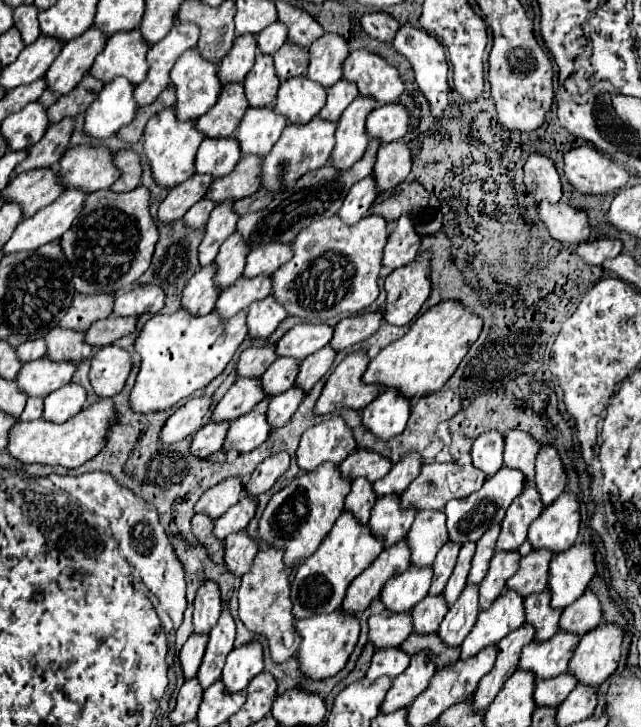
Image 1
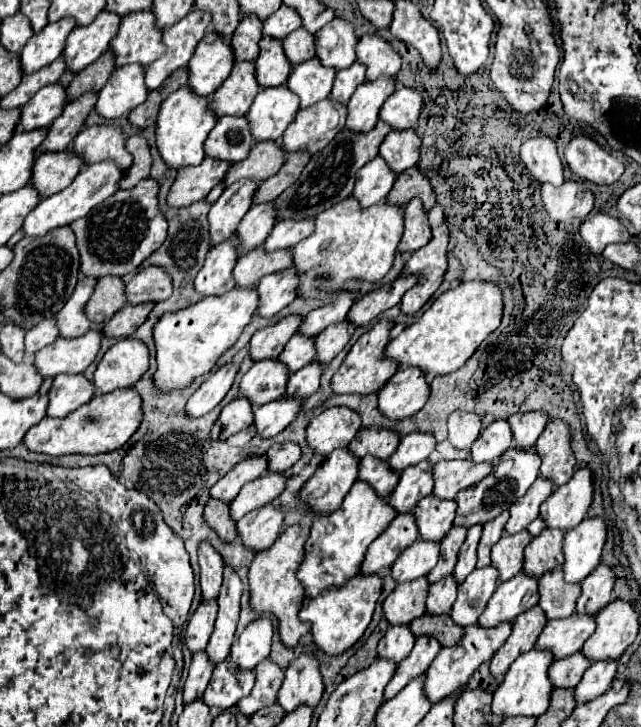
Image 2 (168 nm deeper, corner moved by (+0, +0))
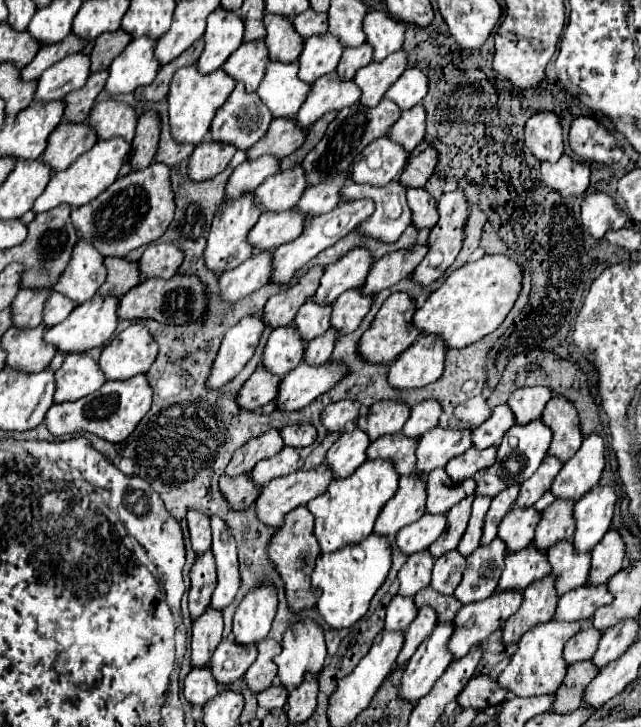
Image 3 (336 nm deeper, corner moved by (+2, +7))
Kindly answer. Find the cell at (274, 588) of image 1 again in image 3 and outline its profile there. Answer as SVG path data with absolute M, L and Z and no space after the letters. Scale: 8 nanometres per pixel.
M296 507L284 517L284 525L274 533L268 545L268 559L278 571L278 575L284 581L284 591L286 591L286 601L292 613L302 613L304 609L310 609L316 605L318 597L314 589L310 587L310 575L314 569L314 563L320 555L318 541L314 537L314 517L306 507Z

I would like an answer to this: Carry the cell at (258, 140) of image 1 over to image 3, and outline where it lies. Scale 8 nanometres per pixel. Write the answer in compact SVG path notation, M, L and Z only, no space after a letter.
M270 61L266 75L256 89L260 101L270 109L272 117L294 117L304 103L310 85L298 81L298 63Z

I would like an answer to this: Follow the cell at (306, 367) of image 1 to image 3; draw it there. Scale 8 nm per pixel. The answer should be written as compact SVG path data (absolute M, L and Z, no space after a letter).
M360 289L342 293L338 297L338 301L334 301L334 305L332 305L330 327L338 329L340 337L346 333L352 333L360 325L364 315L368 313L370 305L372 305L372 297L364 297L360 293Z

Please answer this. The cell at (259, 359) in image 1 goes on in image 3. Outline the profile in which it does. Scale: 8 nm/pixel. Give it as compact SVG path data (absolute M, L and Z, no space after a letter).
M312 267L304 277L300 277L298 285L282 289L280 293L272 295L264 305L264 313L262 313L262 319L266 321L266 325L272 329L292 325L298 309L306 303L306 299L314 297L320 285L322 273L324 273L322 267Z

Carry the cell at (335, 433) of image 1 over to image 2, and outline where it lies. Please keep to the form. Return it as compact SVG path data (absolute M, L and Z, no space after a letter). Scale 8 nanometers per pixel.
M334 406L310 422L306 436L314 452L330 454L336 448L346 448L360 428L362 424L358 412L348 406Z

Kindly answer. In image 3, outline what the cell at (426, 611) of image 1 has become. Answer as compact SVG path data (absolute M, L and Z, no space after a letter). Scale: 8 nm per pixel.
M454 549L434 561L432 569L432 589L442 595L452 595L462 581L462 573L466 569L466 559Z

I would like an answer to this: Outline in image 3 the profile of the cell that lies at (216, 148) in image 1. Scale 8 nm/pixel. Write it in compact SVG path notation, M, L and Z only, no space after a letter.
M236 83L226 103L214 115L210 139L248 151L266 133L270 121L272 113L262 105L258 95L246 93L244 85Z

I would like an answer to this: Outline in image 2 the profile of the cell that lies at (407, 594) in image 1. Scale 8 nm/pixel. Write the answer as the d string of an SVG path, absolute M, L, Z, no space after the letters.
M418 538L416 544L410 544L398 556L396 564L392 564L392 576L398 584L414 580L416 576L428 574L440 556L440 542L430 542Z

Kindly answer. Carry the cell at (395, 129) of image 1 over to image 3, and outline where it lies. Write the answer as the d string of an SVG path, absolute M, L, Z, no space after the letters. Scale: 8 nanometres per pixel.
M408 67L398 77L398 81L390 85L390 89L386 91L386 97L394 101L400 107L400 111L408 111L414 105L418 105L426 93L428 93L426 75L416 67Z

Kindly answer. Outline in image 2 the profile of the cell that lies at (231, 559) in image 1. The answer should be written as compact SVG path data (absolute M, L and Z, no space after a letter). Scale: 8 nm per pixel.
M272 502L248 512L238 520L238 534L244 540L246 548L254 548L256 552L266 550L274 544L280 534L284 522L284 512Z

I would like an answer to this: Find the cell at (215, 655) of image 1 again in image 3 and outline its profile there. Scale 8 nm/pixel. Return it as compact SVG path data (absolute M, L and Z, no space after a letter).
M210 517L212 523L212 553L218 567L218 585L212 595L210 607L216 611L224 611L240 589L240 573L238 573L238 555L236 543L230 535L228 527L220 517Z

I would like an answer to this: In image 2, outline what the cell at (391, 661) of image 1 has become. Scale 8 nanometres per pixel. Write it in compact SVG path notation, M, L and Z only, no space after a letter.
M390 626L378 644L378 656L400 662L414 648L414 634L410 626Z

